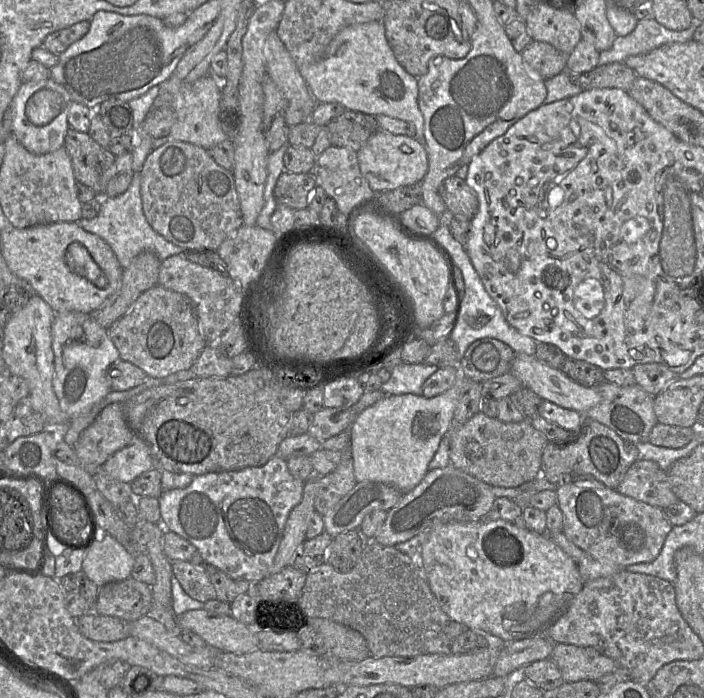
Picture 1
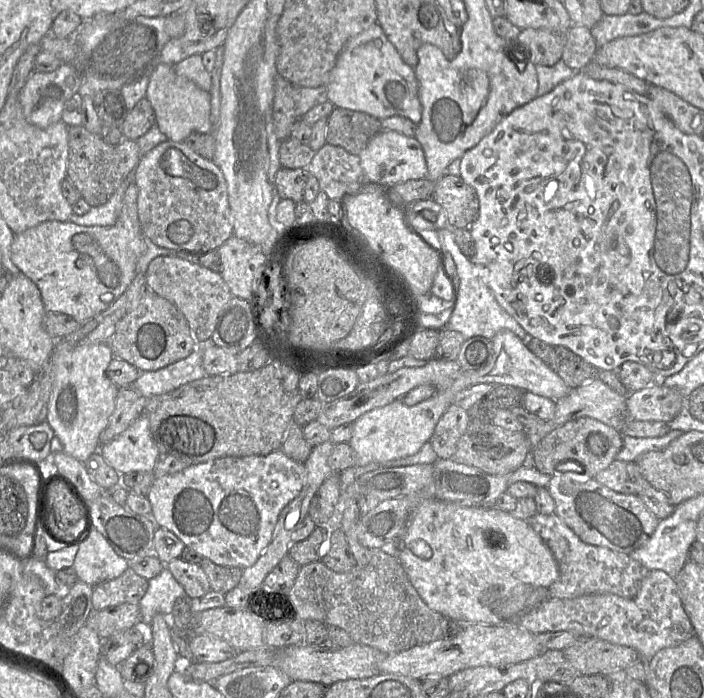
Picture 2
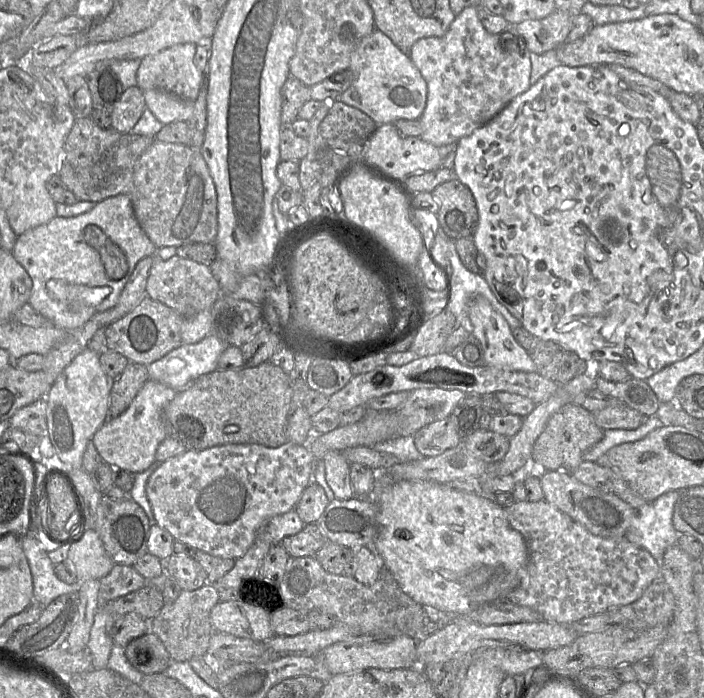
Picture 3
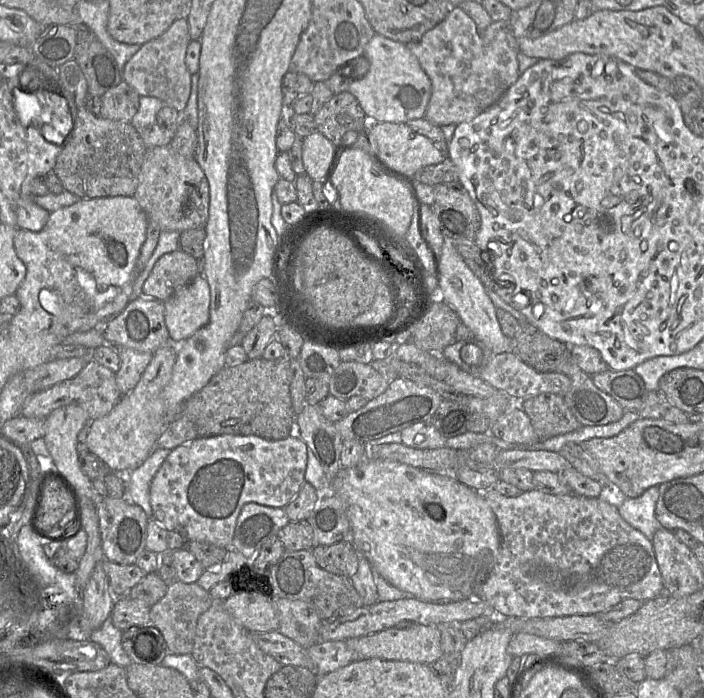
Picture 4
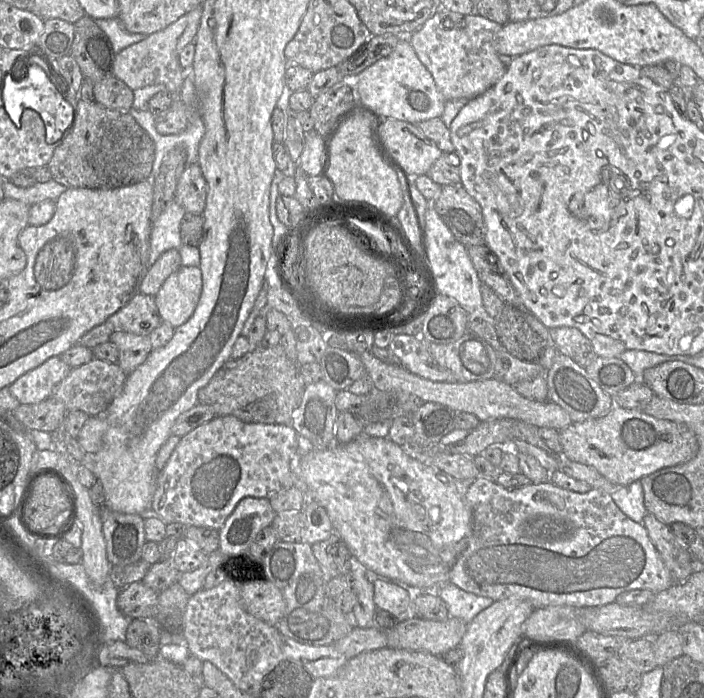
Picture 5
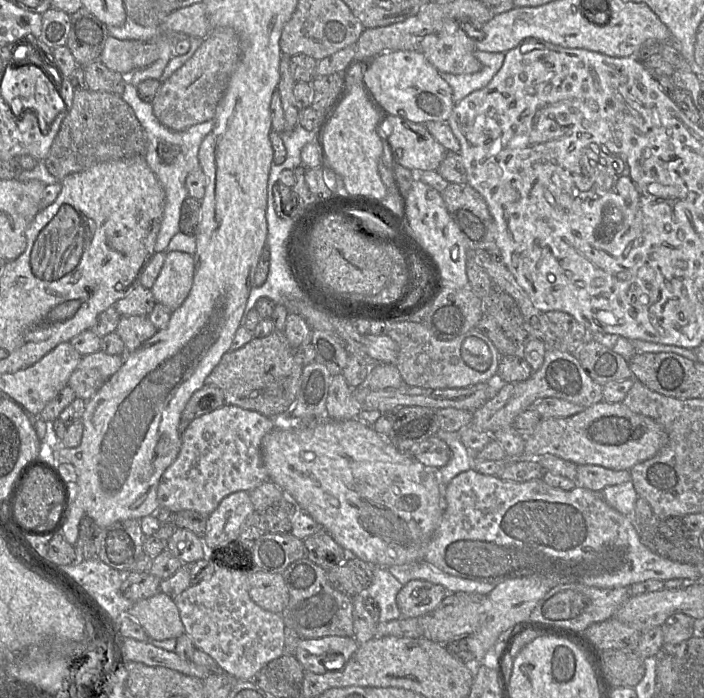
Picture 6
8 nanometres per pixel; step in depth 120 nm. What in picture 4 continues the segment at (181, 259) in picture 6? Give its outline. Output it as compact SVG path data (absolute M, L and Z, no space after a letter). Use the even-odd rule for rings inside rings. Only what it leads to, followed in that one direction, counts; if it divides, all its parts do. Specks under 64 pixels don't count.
M199 274L190 284L180 287L163 304L165 324L171 342L182 342L210 318L210 288L204 275Z

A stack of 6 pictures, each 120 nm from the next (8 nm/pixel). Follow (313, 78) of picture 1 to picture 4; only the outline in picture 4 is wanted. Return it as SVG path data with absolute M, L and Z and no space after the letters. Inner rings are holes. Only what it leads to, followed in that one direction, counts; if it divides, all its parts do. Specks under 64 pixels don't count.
M375 34L363 54L370 63L368 72L351 82L348 91L357 99L371 122L406 123L425 117L432 84L407 44Z

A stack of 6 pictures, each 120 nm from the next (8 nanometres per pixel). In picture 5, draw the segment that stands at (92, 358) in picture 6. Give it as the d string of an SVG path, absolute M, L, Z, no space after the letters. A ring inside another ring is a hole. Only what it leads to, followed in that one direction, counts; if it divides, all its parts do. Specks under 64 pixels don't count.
M93 358L90 362L72 369L54 389L51 397L62 401L67 411L82 411L90 417L102 416L122 390L126 377L118 363Z

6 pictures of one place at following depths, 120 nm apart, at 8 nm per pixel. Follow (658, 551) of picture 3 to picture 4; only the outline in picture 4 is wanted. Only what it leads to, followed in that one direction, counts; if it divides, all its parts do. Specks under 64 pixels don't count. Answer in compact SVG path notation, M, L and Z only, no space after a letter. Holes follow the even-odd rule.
M653 486L647 489L637 498L628 498L623 494L616 494L619 497L617 510L621 517L650 541L655 532L661 528L655 516L655 507L659 496L658 487Z

